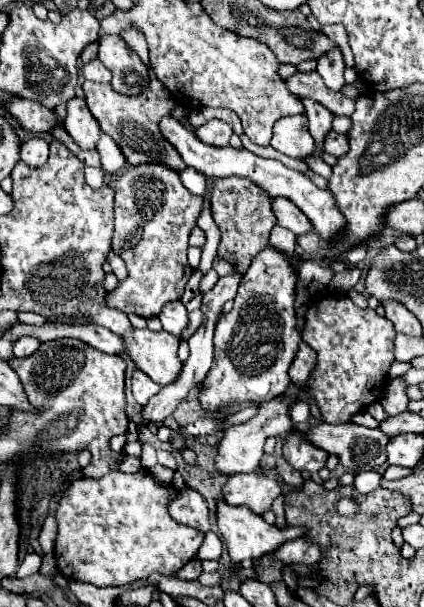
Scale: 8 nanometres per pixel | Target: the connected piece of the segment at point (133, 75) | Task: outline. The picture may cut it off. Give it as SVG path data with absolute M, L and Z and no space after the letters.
M120 35L98 37L98 59L112 73L112 87L124 95L140 95L150 77L146 65Z

